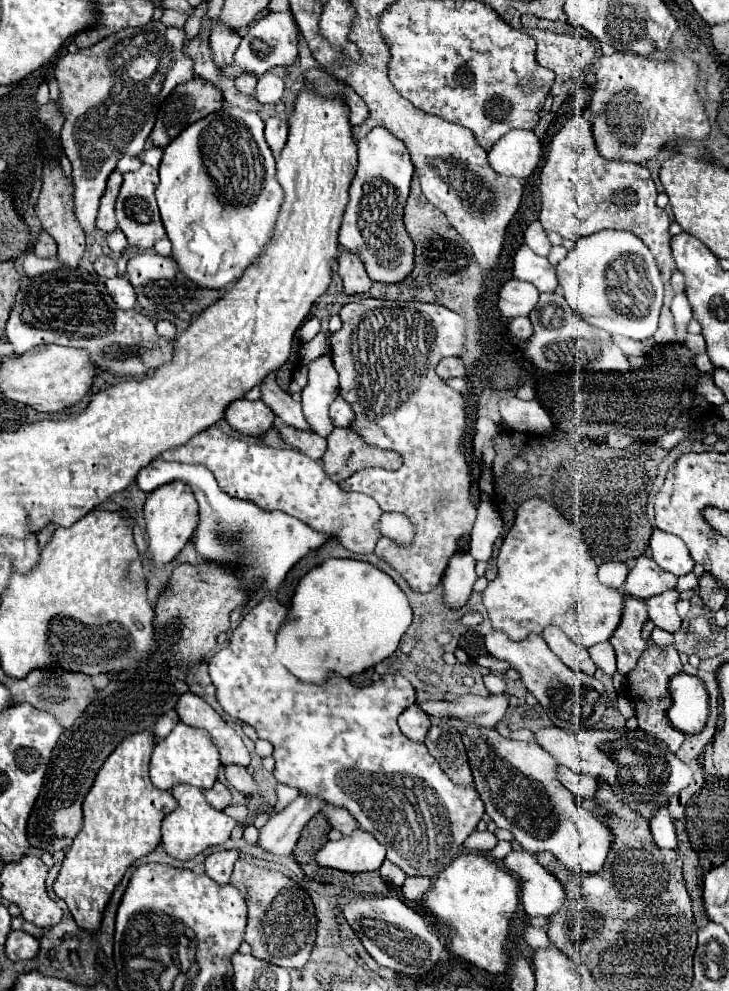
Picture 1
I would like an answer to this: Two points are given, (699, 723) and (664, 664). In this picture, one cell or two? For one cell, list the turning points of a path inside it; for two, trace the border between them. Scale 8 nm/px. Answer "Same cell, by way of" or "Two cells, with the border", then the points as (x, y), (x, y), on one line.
Two cells, with the border (682, 671), (669, 682), (668, 689), (671, 703), (667, 714), (671, 724), (686, 735)

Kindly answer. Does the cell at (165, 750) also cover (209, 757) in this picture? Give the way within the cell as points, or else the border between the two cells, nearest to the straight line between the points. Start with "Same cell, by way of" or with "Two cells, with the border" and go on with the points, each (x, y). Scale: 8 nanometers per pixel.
Same cell, by way of (187, 758)

